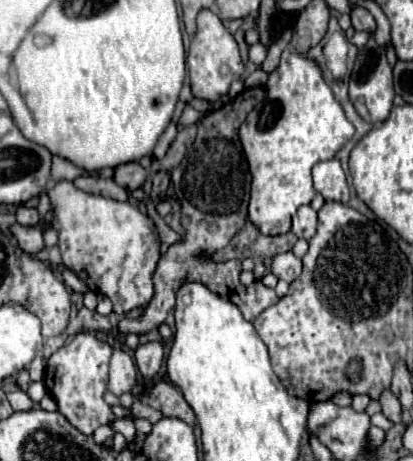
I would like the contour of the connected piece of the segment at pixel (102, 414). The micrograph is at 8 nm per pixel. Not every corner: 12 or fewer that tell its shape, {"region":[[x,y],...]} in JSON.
{"region":[[77,334],[45,368],[49,396],[83,434],[117,420],[103,400],[113,348]]}

